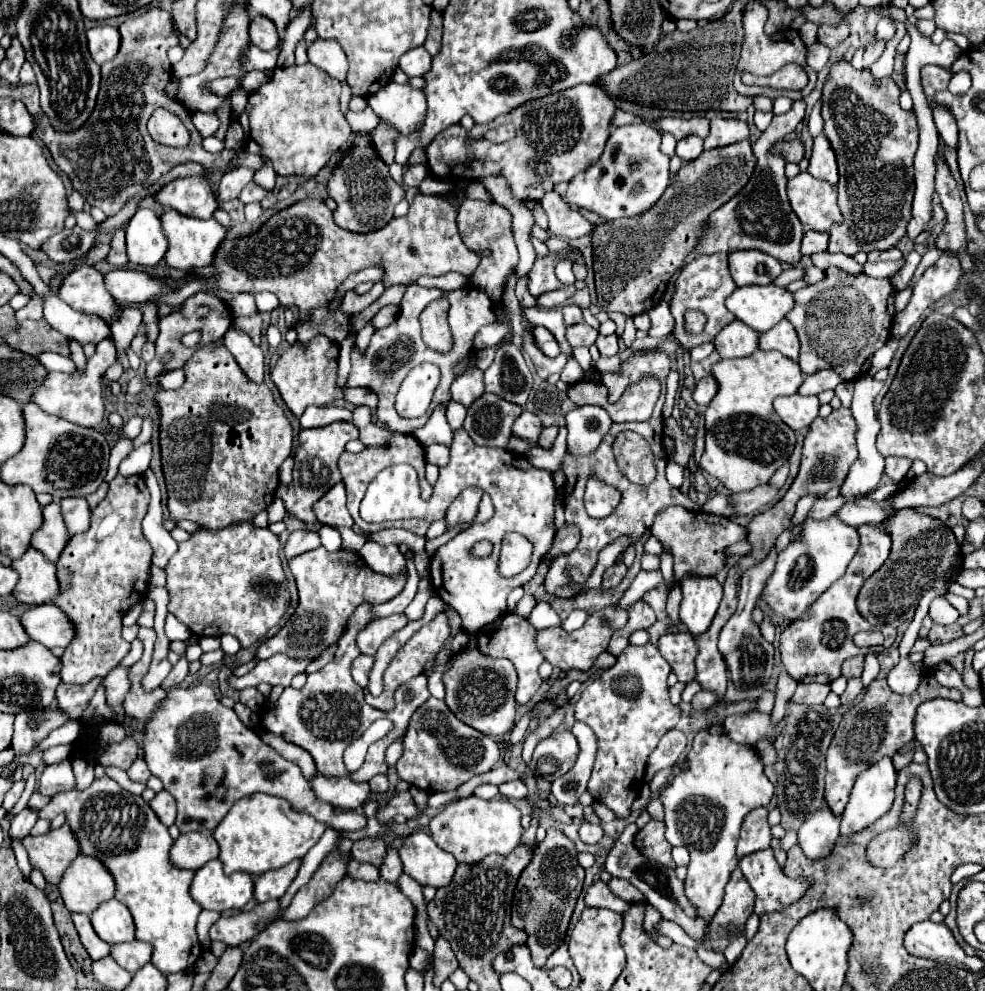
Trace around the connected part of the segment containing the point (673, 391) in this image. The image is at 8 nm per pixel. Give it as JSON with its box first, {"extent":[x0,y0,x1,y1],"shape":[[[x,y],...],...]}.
{"extent":[662,371,679,418],"shape":[[[670,371],[666,378],[666,397],[662,409],[662,414],[664,418],[670,417],[672,414],[678,388],[679,374],[676,371]]]}

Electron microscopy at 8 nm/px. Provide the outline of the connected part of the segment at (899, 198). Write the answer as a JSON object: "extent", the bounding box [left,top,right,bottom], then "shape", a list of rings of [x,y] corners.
{"extent":[821,59,919,257],"shape":[[[839,59],[823,85],[823,107],[821,117],[825,121],[823,133],[833,143],[833,149],[837,151],[837,163],[839,163],[839,207],[843,213],[843,221],[833,225],[829,231],[829,251],[831,253],[845,253],[853,257],[859,251],[887,251],[907,235],[907,223],[911,219],[911,203],[915,193],[913,183],[913,157],[917,151],[919,141],[919,127],[915,111],[905,111],[899,105],[899,87],[891,77],[881,79],[881,85],[871,73],[857,71],[851,67],[849,61]]]}

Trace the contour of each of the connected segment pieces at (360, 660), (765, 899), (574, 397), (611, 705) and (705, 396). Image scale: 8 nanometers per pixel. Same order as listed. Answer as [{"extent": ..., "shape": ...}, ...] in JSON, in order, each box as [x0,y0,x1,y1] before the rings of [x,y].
[{"extent":[353,655,375,689],"shape":[[[359,655],[353,661],[353,679],[363,689],[367,689],[367,685],[369,685],[369,671],[371,671],[373,663],[375,663],[375,657],[369,657],[369,655]]]},{"extent":[739,849,811,915],"shape":[[[771,849],[745,855],[739,861],[739,867],[757,895],[755,899],[757,915],[767,915],[785,909],[787,905],[801,899],[811,887],[811,881],[805,877],[801,879],[787,877],[783,869],[777,865]]]},{"extent":[567,379,615,417],"shape":[[[581,379],[567,387],[567,395],[575,405],[599,405],[608,412],[610,417],[613,415],[613,405],[615,404],[608,402],[608,390],[603,383],[597,383],[591,379]]]},{"extent":[575,643,679,819],"shape":[[[651,643],[645,645],[629,645],[619,657],[617,663],[605,669],[591,685],[587,685],[575,703],[575,719],[589,725],[597,737],[597,757],[591,771],[591,779],[587,791],[593,795],[595,801],[601,799],[617,819],[627,819],[631,815],[631,805],[639,797],[645,779],[647,757],[659,745],[659,739],[677,725],[679,721],[679,707],[675,707],[669,699],[669,685],[667,677],[671,673],[669,663],[663,659],[659,649]]]},{"extent":[693,375,719,405],"shape":[[[711,375],[703,377],[703,379],[695,385],[695,393],[693,393],[695,403],[697,403],[697,405],[709,405],[711,399],[717,395],[717,389],[719,389],[719,387],[717,387],[715,377],[711,377]]]}]

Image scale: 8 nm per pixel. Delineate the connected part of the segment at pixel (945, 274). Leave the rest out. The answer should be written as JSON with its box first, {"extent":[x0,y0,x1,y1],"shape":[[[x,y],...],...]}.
{"extent":[891,257,961,337],"shape":[[[939,257],[921,277],[921,281],[913,287],[913,295],[907,307],[895,315],[891,333],[895,337],[903,337],[925,313],[929,305],[933,305],[943,295],[951,293],[961,279],[961,265],[957,257]]]}

